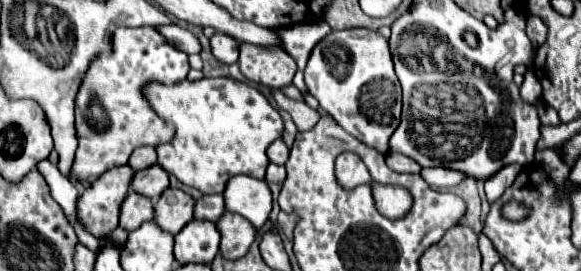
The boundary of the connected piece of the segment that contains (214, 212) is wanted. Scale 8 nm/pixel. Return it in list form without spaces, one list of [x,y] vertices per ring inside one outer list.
[[[213,194],[213,196],[203,196],[195,204],[195,218],[211,218],[217,222],[221,214],[225,212],[225,200],[223,194]]]

